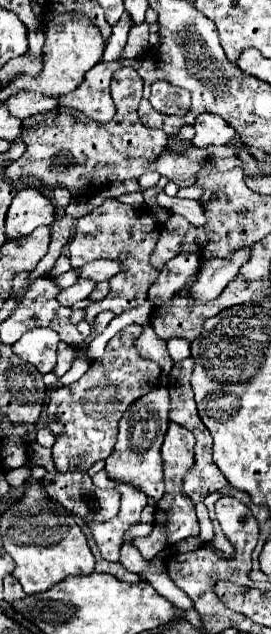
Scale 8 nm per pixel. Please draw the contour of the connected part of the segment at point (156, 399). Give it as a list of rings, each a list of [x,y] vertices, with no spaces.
[[[155,388],[135,400],[129,410],[125,410],[121,422],[119,422],[119,438],[111,452],[111,456],[105,460],[105,470],[111,478],[117,478],[121,482],[127,482],[131,486],[143,488],[143,492],[151,498],[151,506],[157,508],[157,502],[165,494],[165,482],[163,482],[163,462],[161,462],[161,444],[165,430],[169,426],[167,420],[169,414],[169,394],[167,388]]]

